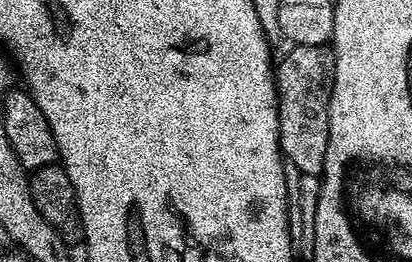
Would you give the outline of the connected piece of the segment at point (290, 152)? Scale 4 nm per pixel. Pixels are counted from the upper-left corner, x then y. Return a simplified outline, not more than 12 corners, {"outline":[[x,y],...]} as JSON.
{"outline":[[290,46],[275,67],[281,154],[320,176],[333,53]]}

